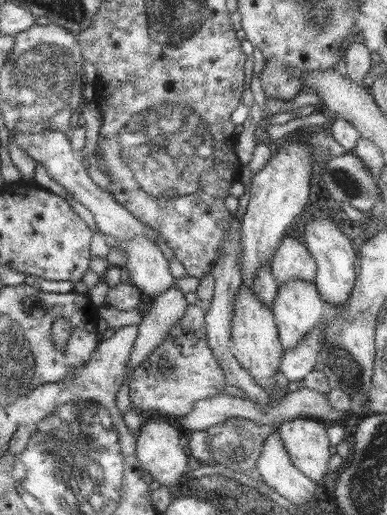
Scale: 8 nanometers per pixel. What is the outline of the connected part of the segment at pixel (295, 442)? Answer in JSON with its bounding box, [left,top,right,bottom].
[276,418,330,481]

